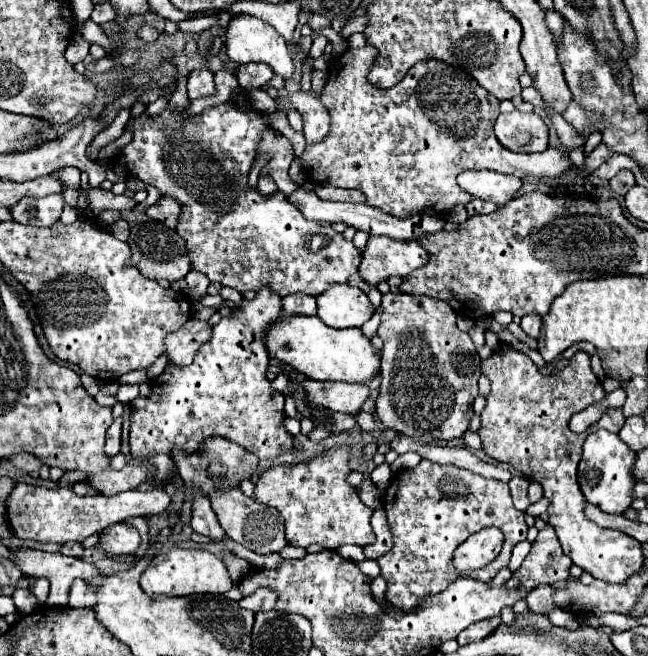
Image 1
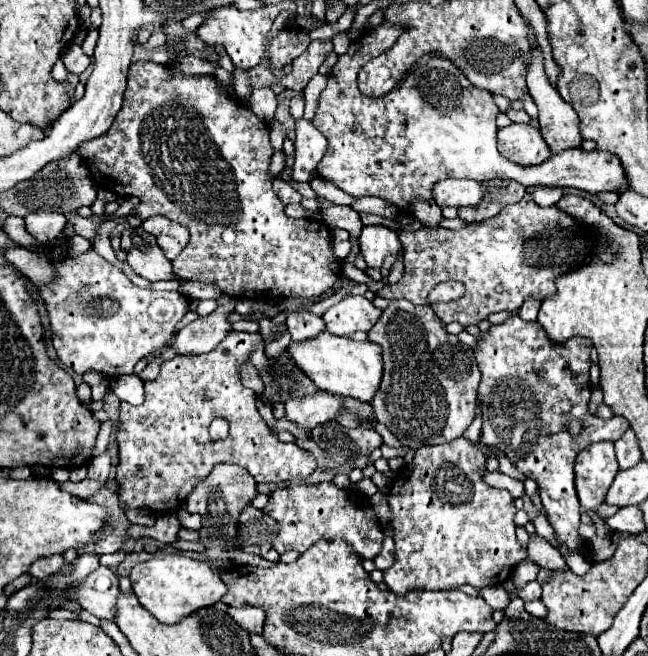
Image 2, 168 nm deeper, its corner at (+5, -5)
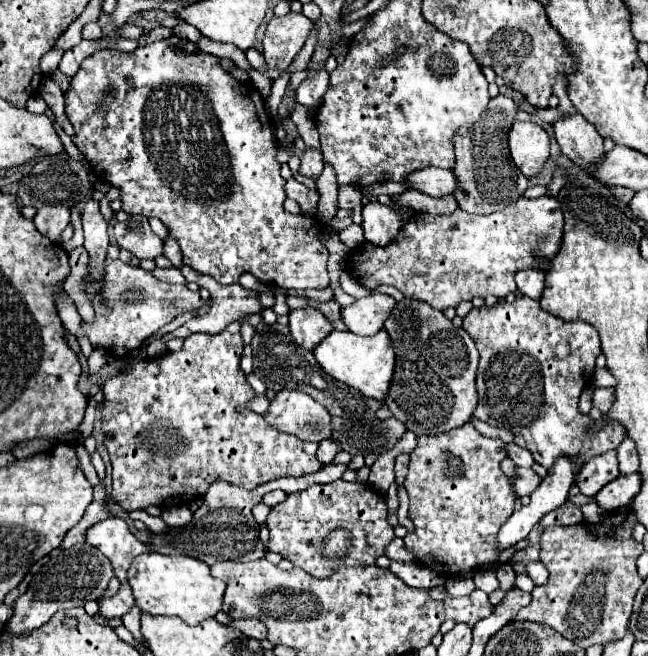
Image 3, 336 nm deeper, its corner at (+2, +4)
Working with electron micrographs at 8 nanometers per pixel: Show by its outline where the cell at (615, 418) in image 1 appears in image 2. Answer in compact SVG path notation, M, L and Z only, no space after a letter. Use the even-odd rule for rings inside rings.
M518 317L506 319L502 325L492 325L490 331L482 335L478 345L474 347L476 361L482 373L482 381L478 387L478 399L482 403L482 435L480 443L486 447L498 447L506 453L506 457L512 461L512 465L522 471L526 477L534 479L538 483L542 507L546 511L546 517L550 525L554 527L558 545L564 545L568 551L578 551L588 555L590 545L588 541L578 533L580 527L580 503L576 497L574 487L574 459L580 449L588 447L596 441L616 441L626 431L626 419L624 417L612 417L612 419L598 419L596 415L588 413L590 403L590 347L592 343L584 337L572 337L566 343L552 345L546 339L546 333L538 323L526 323ZM570 419L580 419L584 423L584 429L578 437L570 437L566 431L566 423Z

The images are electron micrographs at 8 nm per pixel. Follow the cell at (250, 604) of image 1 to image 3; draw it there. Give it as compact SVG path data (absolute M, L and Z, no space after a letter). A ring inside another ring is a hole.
M233 620L231 626L235 630L239 630L243 636L247 638L257 638L257 640L263 640L267 638L267 630L265 630L265 624L259 622L259 620Z

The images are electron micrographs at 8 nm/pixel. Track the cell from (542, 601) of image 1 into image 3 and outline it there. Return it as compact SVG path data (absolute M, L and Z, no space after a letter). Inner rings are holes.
M541 560L529 562L529 564L527 564L527 574L531 576L531 580L533 580L537 586L545 584L547 578L549 578L549 572L547 572L547 568L545 568L545 564L543 564Z

